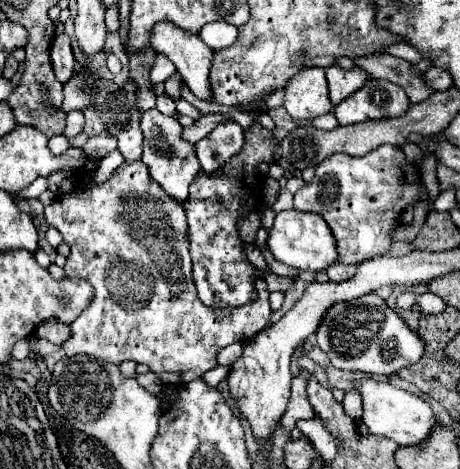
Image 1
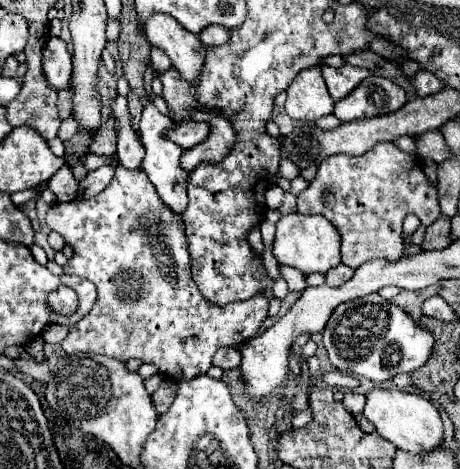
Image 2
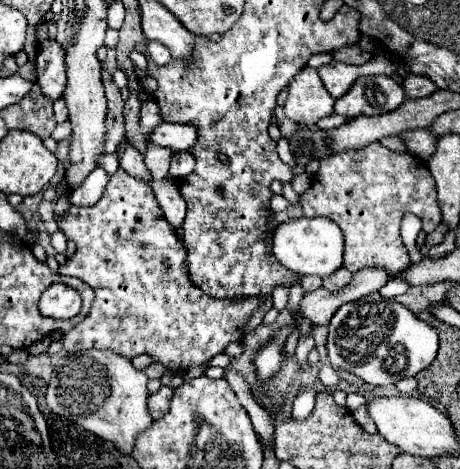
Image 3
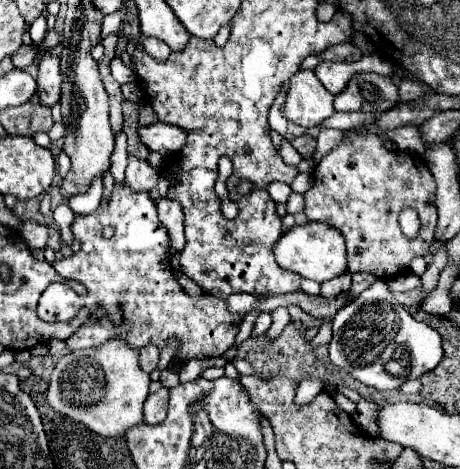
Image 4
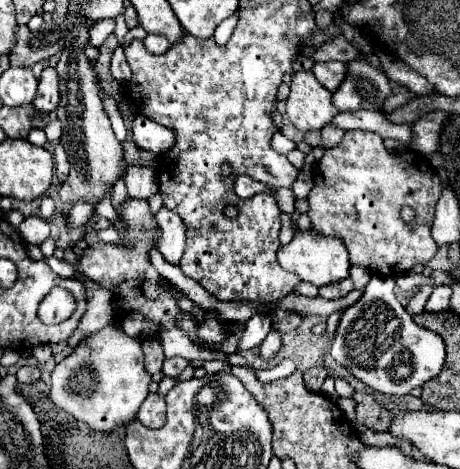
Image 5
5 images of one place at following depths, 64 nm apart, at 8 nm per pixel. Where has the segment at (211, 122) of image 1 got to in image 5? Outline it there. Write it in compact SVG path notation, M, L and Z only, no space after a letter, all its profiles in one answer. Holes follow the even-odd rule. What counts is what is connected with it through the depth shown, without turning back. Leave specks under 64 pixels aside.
M138 114L132 124L132 140L142 150L162 154L172 146L172 132L168 132L166 126L146 118L144 114Z

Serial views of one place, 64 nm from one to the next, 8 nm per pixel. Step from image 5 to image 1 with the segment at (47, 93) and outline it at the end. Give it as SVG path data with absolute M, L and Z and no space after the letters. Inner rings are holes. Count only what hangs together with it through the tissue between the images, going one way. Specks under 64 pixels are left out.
M58 34L52 40L50 62L52 62L52 70L56 74L56 80L60 84L66 84L72 78L74 66L76 66L76 60L74 60L72 48L70 48L70 38L66 34Z

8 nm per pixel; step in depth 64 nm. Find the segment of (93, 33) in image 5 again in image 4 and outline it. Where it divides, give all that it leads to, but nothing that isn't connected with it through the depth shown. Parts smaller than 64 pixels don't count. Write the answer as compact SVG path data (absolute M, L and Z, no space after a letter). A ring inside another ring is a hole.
M122 10L114 12L112 16L104 16L102 20L102 32L100 32L100 40L106 38L108 34L116 34L120 28L120 20L122 20Z

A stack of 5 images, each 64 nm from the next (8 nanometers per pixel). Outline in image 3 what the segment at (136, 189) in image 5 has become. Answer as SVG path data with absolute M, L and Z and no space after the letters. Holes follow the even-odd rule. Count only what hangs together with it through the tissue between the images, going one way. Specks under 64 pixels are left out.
M126 142L126 150L124 150L122 158L120 158L120 166L132 178L138 178L142 182L152 184L152 174L150 174L150 170L144 164L144 156L130 142Z

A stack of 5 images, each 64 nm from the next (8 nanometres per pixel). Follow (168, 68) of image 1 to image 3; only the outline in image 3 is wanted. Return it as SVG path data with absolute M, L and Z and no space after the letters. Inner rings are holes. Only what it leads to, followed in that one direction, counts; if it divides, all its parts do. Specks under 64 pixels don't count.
M148 42L148 54L156 64L168 64L168 60L172 58L168 48L160 42Z

